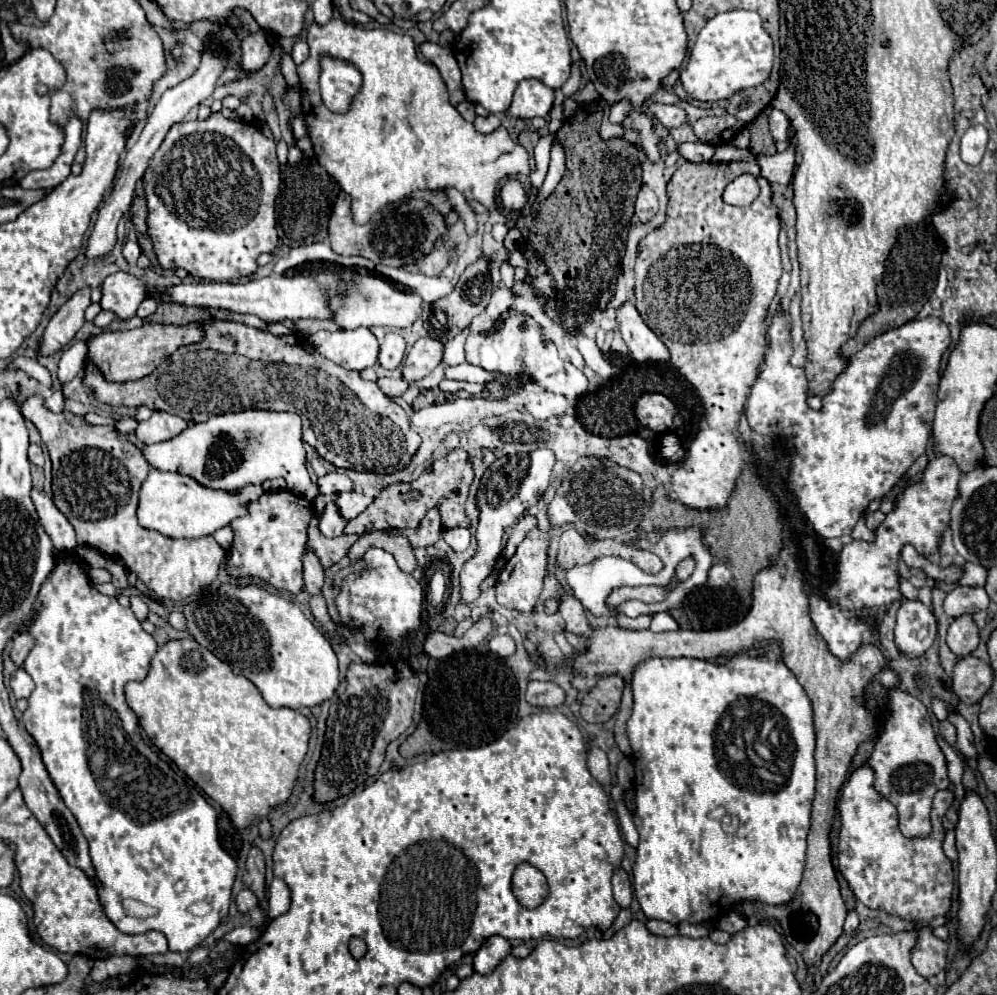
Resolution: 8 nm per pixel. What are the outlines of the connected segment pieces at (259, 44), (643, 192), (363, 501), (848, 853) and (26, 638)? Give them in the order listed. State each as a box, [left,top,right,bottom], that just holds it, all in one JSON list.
[[239,31,273,75],[635,185,657,223],[337,491,373,519],[839,763,953,977],[11,631,35,665]]

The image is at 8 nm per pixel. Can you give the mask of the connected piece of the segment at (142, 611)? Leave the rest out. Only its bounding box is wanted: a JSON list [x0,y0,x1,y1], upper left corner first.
[129,595,147,621]

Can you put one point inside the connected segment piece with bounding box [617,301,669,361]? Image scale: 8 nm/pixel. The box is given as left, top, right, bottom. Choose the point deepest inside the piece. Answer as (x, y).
(644, 345)

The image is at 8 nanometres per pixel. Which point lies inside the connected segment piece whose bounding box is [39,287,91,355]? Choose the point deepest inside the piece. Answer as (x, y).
(67, 321)

